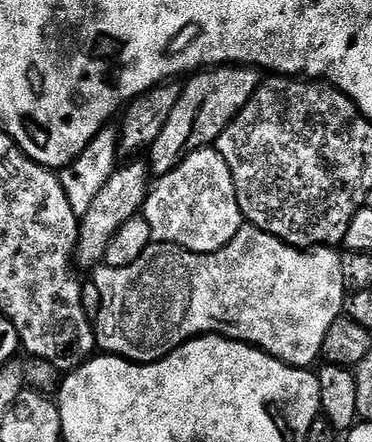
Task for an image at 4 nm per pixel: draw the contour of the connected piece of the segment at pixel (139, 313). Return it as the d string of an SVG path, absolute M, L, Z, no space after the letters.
M251 224L241 226L238 236L234 236L234 240L230 240L230 244L226 244L218 252L210 252L209 254L195 254L169 242L153 242L146 248L146 252L142 252L142 256L138 256L138 260L134 260L134 264L126 264L122 268L114 268L107 264L96 267L94 281L100 297L100 311L94 321L97 347L105 355L127 358L130 362L143 364L161 362L167 354L174 352L182 343L199 335L220 334L224 338L233 338L236 342L244 342L247 346L256 346L259 350L265 350L267 354L282 360L287 366L315 367L324 348L326 332L330 332L330 324L334 324L334 320L338 320L342 316L342 311L346 306L346 287L342 280L341 255L336 253L335 249L327 246L315 248L288 246L281 238L275 238L272 234L268 234Z

